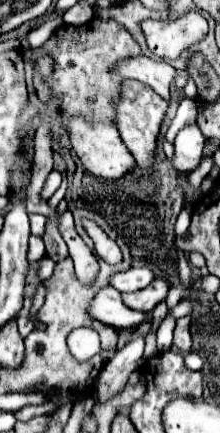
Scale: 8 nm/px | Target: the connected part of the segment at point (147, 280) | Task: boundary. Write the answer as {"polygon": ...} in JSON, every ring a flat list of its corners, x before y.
{"polygon":[[131,267,127,271,115,273,111,277,111,287,115,287,121,293,131,293,131,291,145,289,147,285,151,285,153,279,155,279,155,275,153,275,153,271,149,267,139,267,139,269]]}

